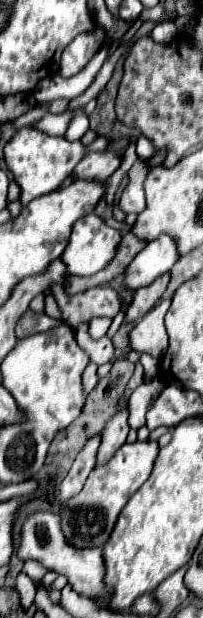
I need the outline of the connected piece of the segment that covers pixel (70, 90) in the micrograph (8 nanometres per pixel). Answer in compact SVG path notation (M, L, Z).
M107 39L101 45L101 49L93 55L93 59L77 75L73 75L71 79L63 79L59 75L51 75L49 79L43 79L33 93L34 99L37 102L46 104L56 99L73 99L79 93L83 93L93 83L97 71L105 63L111 45L113 45L113 39Z

